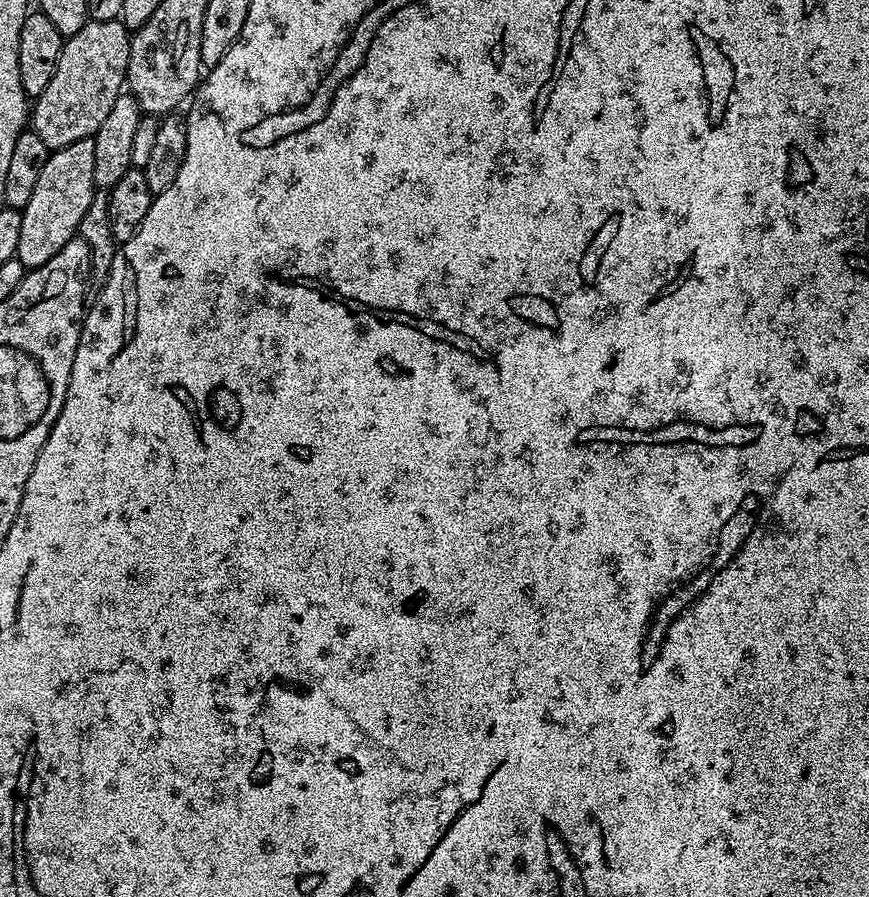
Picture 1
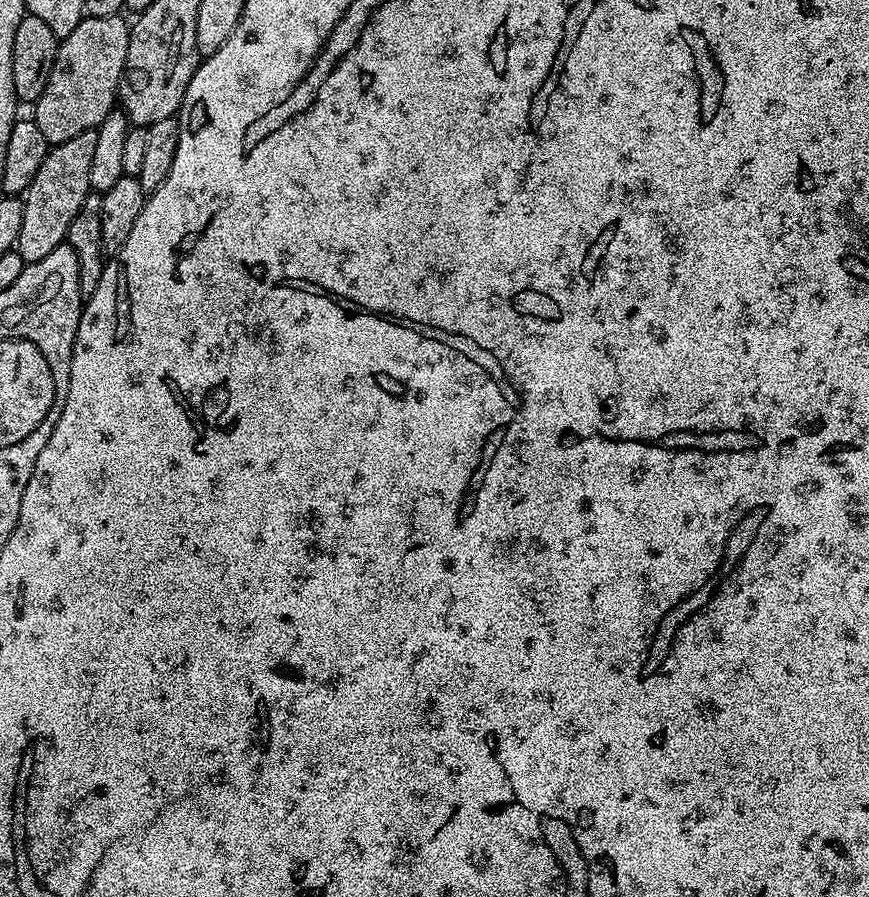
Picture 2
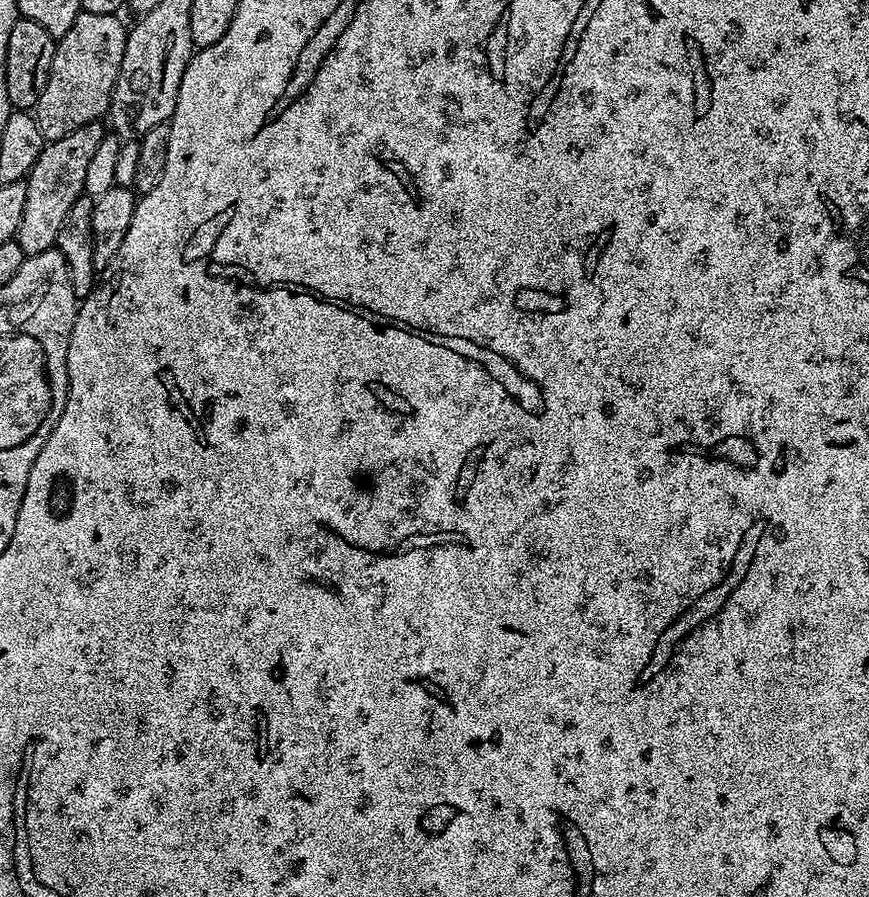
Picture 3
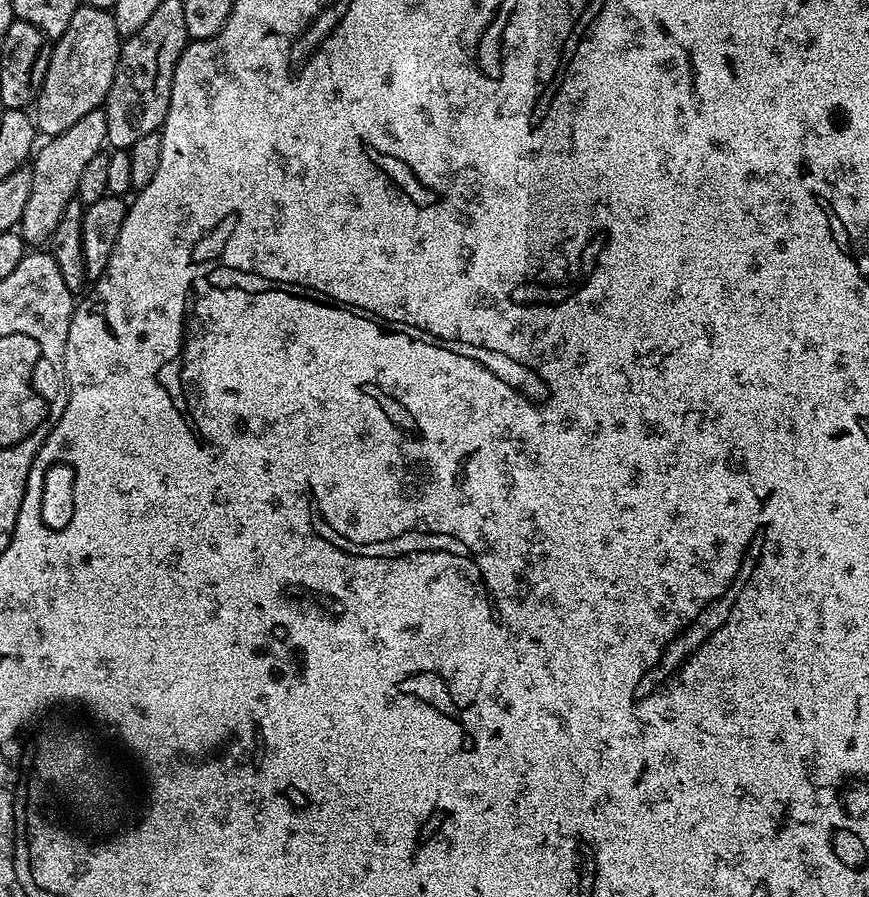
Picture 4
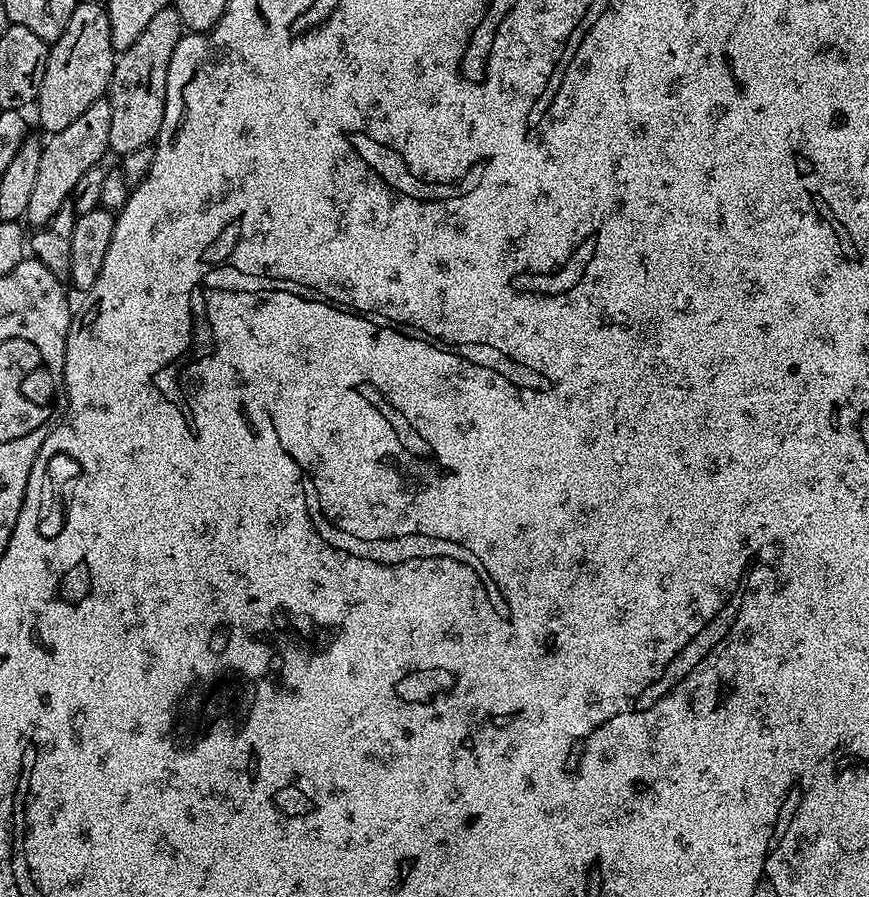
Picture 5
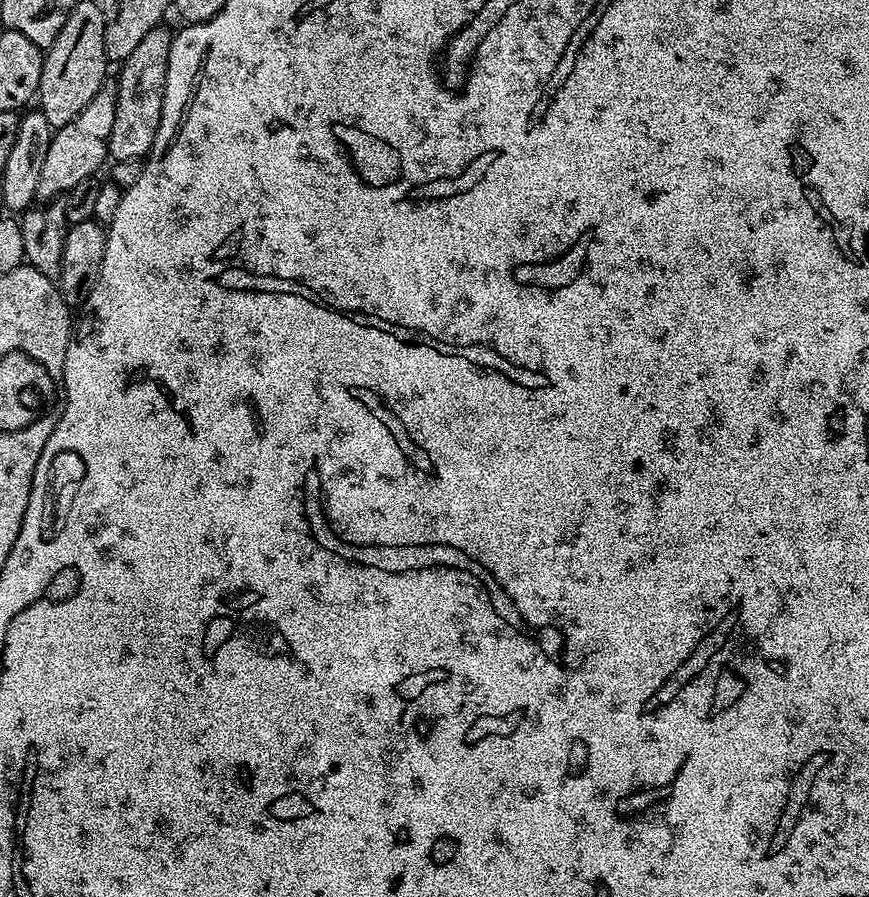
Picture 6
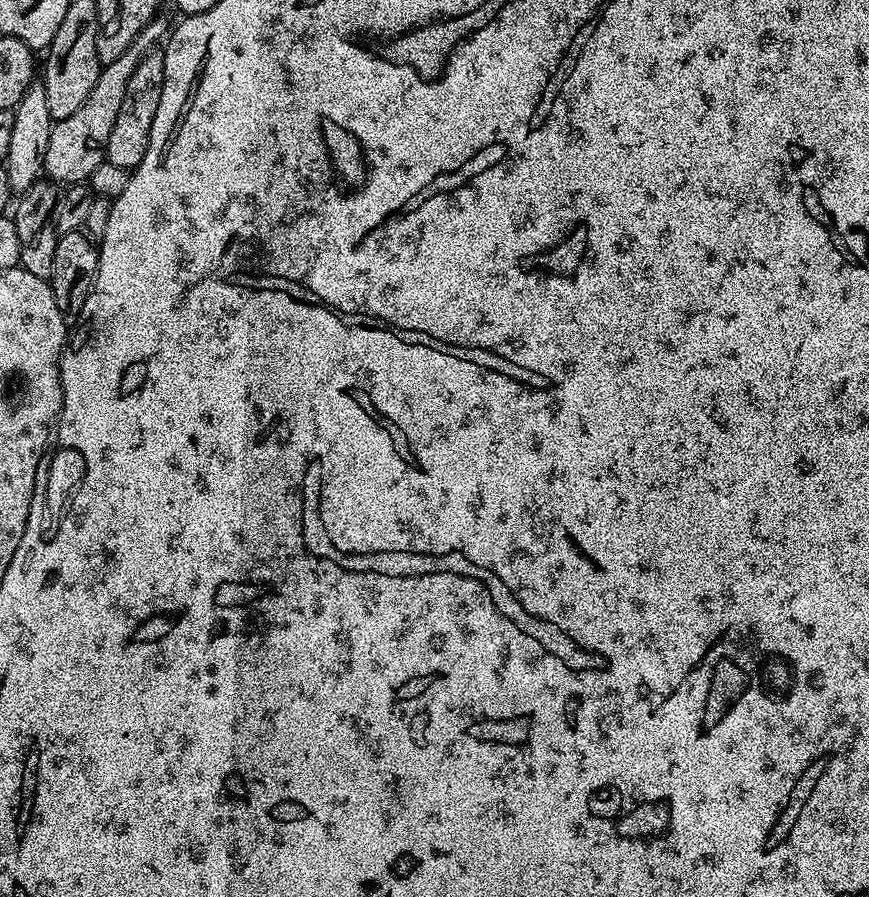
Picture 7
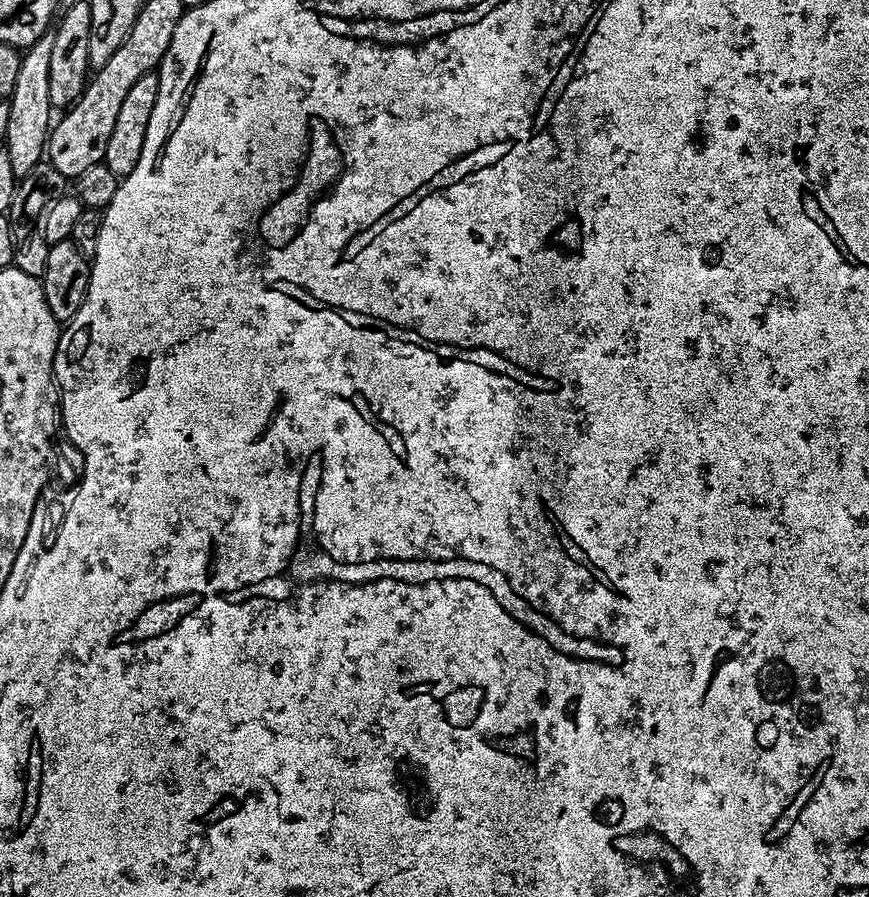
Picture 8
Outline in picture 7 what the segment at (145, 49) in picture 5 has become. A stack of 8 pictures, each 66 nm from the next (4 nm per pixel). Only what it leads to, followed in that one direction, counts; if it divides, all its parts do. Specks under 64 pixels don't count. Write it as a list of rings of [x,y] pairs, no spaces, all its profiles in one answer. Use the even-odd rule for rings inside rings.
[[[153,50],[143,56],[134,74],[130,74],[130,82],[126,85],[126,98],[122,98],[122,110],[118,110],[118,122],[114,122],[110,142],[106,142],[104,154],[114,166],[131,170],[142,162],[146,146],[150,142],[150,130],[154,126],[154,114],[158,114],[158,102],[162,102],[163,85],[164,53]]]

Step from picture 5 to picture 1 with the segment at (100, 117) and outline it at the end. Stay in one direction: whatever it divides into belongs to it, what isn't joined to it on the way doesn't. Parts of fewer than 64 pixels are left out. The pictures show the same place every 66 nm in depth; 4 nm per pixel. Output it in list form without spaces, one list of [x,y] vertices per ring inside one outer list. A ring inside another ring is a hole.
[[[82,138],[82,142],[70,142],[70,146],[62,146],[55,149],[49,155],[46,166],[42,166],[42,174],[38,177],[38,183],[34,185],[34,194],[30,202],[22,210],[22,230],[18,237],[18,250],[16,259],[22,262],[26,270],[31,270],[50,262],[66,242],[70,242],[80,231],[82,214],[90,210],[90,202],[98,191],[94,182],[94,142],[92,138]]]

